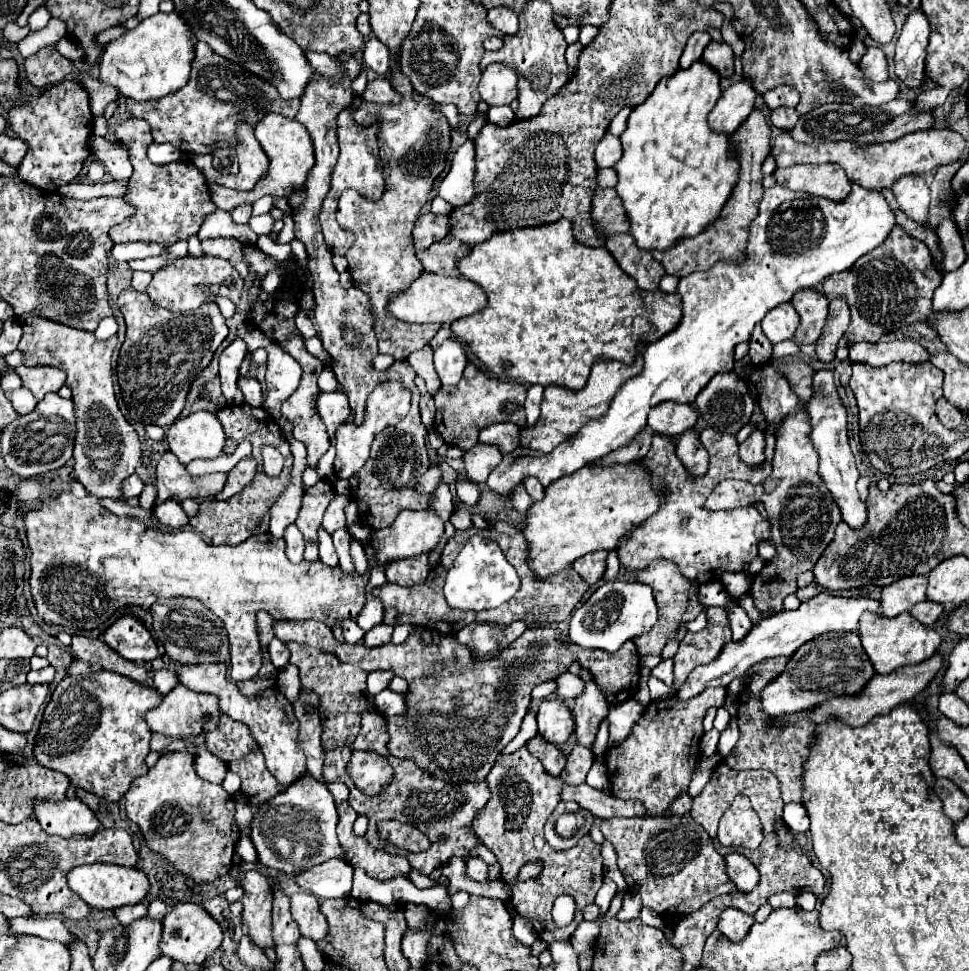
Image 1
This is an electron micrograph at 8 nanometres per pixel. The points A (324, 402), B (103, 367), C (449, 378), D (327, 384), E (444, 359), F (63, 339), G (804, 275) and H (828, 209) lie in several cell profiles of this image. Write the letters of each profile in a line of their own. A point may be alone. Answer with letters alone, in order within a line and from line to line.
A
B F
C E
D
G H

